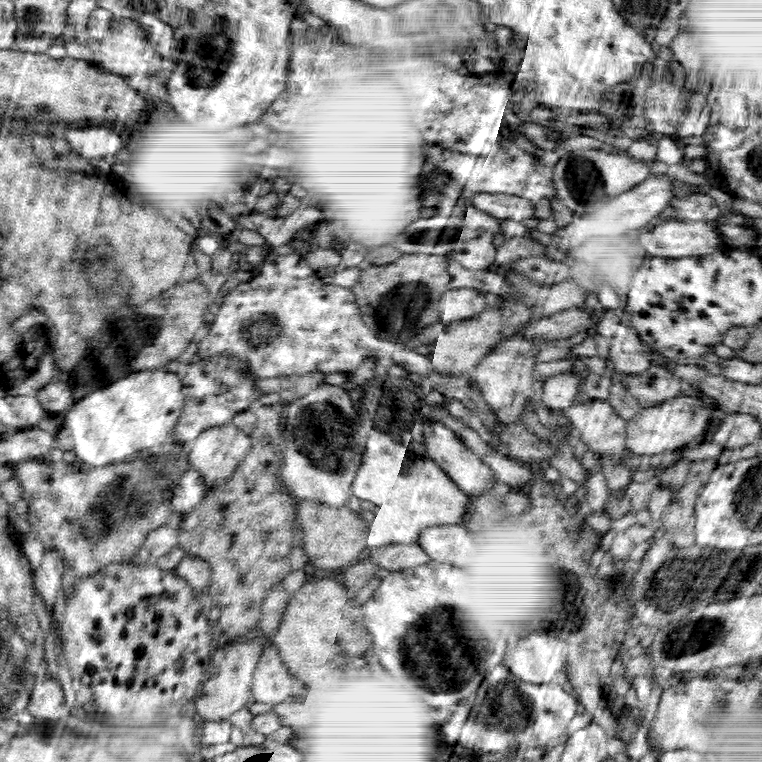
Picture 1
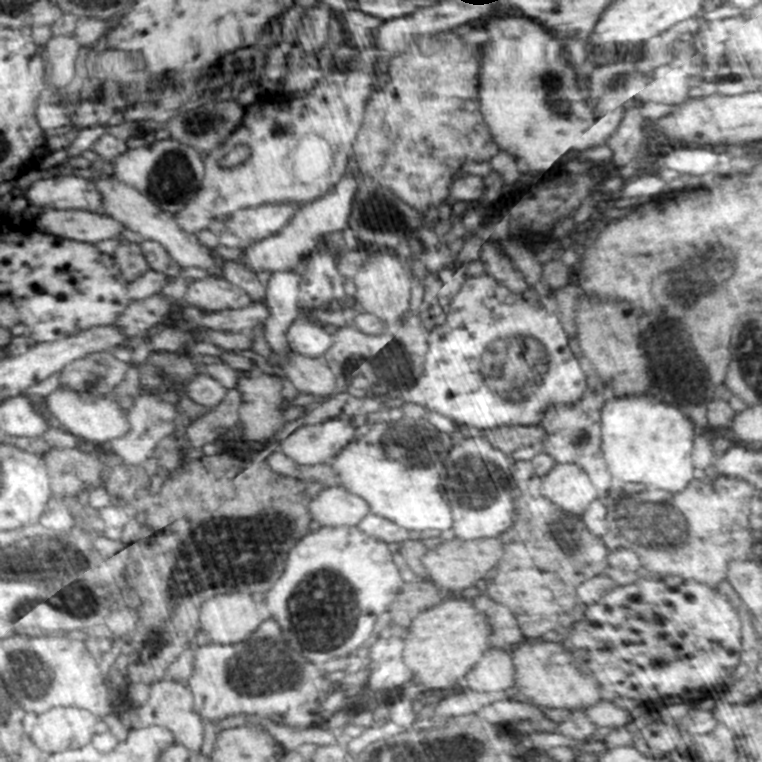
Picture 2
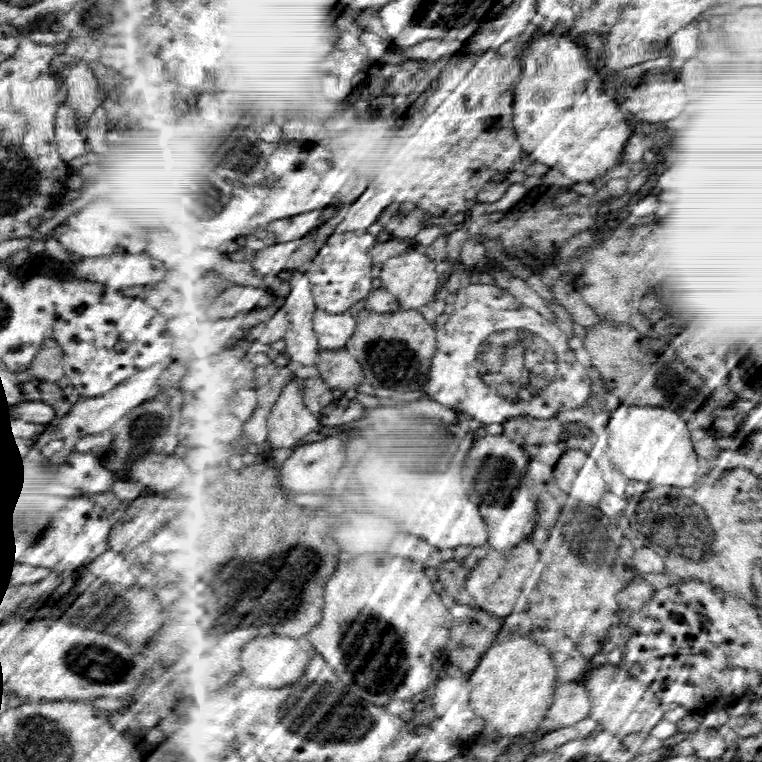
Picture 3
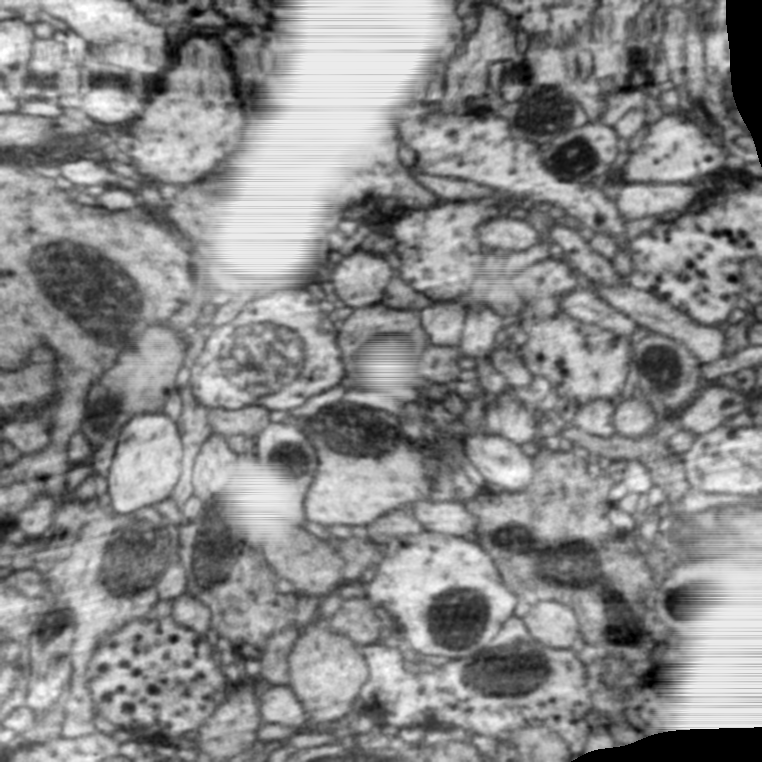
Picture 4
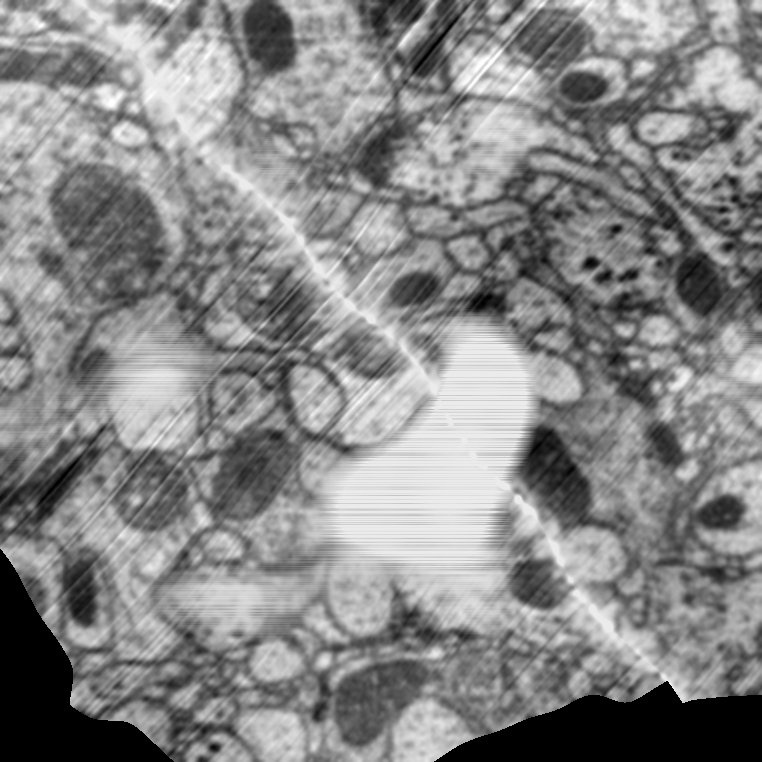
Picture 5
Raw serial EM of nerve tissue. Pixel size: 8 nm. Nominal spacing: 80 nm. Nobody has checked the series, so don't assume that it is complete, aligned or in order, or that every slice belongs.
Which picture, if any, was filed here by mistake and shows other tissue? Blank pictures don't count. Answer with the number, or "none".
none

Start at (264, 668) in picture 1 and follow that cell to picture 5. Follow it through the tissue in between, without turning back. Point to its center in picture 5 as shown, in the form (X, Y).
(316, 618)

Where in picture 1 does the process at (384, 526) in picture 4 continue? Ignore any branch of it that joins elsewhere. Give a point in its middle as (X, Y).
(398, 556)

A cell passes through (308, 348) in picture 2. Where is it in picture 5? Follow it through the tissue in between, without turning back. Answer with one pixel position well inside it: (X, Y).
(470, 255)

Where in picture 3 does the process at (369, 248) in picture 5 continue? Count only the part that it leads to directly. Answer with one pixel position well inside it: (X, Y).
(413, 279)

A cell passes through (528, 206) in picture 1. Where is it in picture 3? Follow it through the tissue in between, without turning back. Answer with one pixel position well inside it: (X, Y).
(284, 231)

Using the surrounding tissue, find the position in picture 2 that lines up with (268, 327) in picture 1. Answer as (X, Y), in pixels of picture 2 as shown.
(506, 365)

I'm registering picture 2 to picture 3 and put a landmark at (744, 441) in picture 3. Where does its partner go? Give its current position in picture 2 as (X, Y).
(744, 446)

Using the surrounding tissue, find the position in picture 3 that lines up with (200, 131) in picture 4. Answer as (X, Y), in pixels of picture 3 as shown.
(565, 136)

